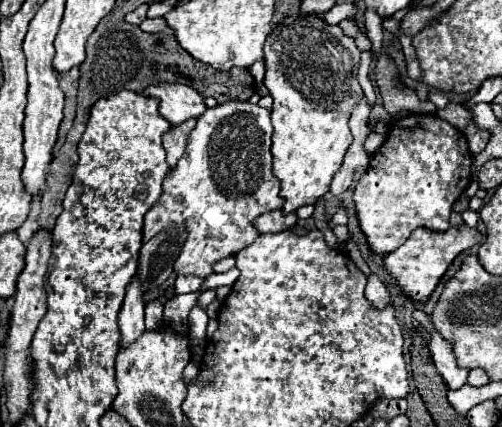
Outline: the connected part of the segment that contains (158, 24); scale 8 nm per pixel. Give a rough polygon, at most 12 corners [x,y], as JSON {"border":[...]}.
{"border":[[163,18],[145,20],[143,32],[161,32],[167,28]]}

